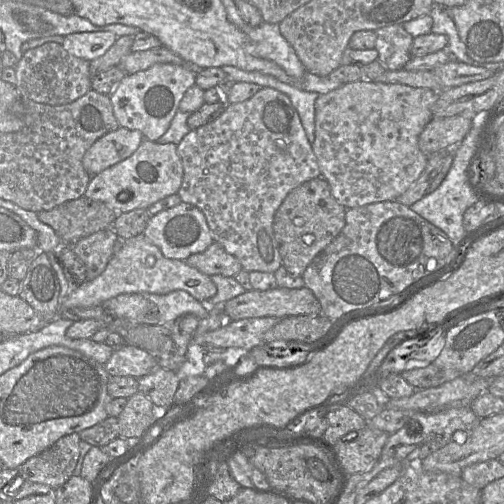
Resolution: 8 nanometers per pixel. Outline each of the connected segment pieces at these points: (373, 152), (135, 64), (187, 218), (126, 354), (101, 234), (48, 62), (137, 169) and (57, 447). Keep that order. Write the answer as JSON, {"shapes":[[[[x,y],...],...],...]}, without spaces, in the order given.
{"shapes":[[[[364,78],[360,81],[343,84],[339,88],[318,97],[315,102],[315,141],[312,144],[312,149],[317,157],[321,177],[328,182],[331,194],[339,204],[349,209],[394,200],[416,182],[428,161],[428,156],[418,147],[419,135],[433,119],[432,108],[439,98],[439,93],[440,91],[434,91],[429,88],[416,88],[404,84],[388,84]]],[[[164,46],[146,51],[130,52],[121,60],[117,67],[122,68],[128,75],[146,70],[157,63],[175,64],[191,69],[197,73],[202,70],[202,68],[198,68],[192,63],[187,62]]],[[[183,201],[152,215],[143,235],[156,245],[165,257],[179,260],[185,260],[192,254],[204,251],[214,242],[203,212],[196,206]]],[[[123,344],[114,348],[104,367],[110,376],[132,376],[138,379],[154,371],[158,365],[146,350]]],[[[106,228],[69,245],[84,263],[87,281],[93,280],[104,271],[116,251],[117,240],[116,232],[112,228]]],[[[56,42],[26,51],[15,66],[16,88],[22,98],[52,106],[69,104],[91,90],[90,61],[69,54]]],[[[144,140],[128,158],[92,175],[84,196],[104,202],[118,213],[149,207],[169,195],[178,193],[183,179],[183,165],[177,145]]],[[[79,433],[61,437],[43,452],[27,459],[20,467],[25,480],[54,489],[73,475],[80,453]]]]}

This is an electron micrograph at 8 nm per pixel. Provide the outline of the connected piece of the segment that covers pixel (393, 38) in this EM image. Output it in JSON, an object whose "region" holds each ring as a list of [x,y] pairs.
{"region":[[[402,24],[382,27],[375,31],[378,60],[387,70],[401,70],[411,59],[413,37]]]}

